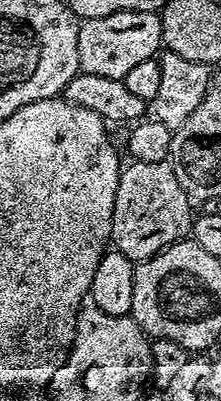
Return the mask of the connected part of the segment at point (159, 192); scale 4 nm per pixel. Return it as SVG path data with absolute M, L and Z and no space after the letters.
M131 161L119 173L119 184L113 205L110 242L114 250L125 253L132 261L152 259L158 251L164 251L173 243L178 243L192 230L192 200L181 189L177 173L170 162Z

